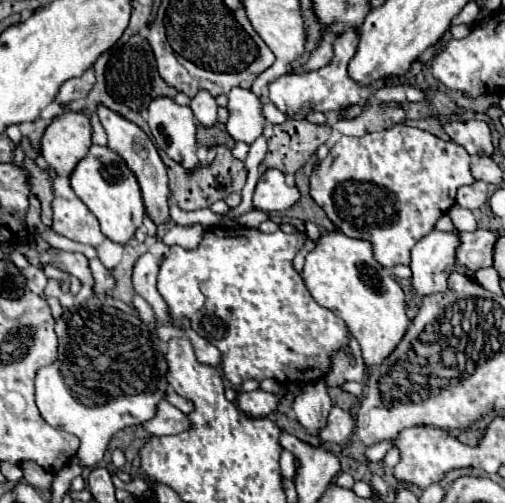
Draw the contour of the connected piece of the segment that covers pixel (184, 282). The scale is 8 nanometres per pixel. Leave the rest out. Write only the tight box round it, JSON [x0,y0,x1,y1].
[158,227,350,387]

